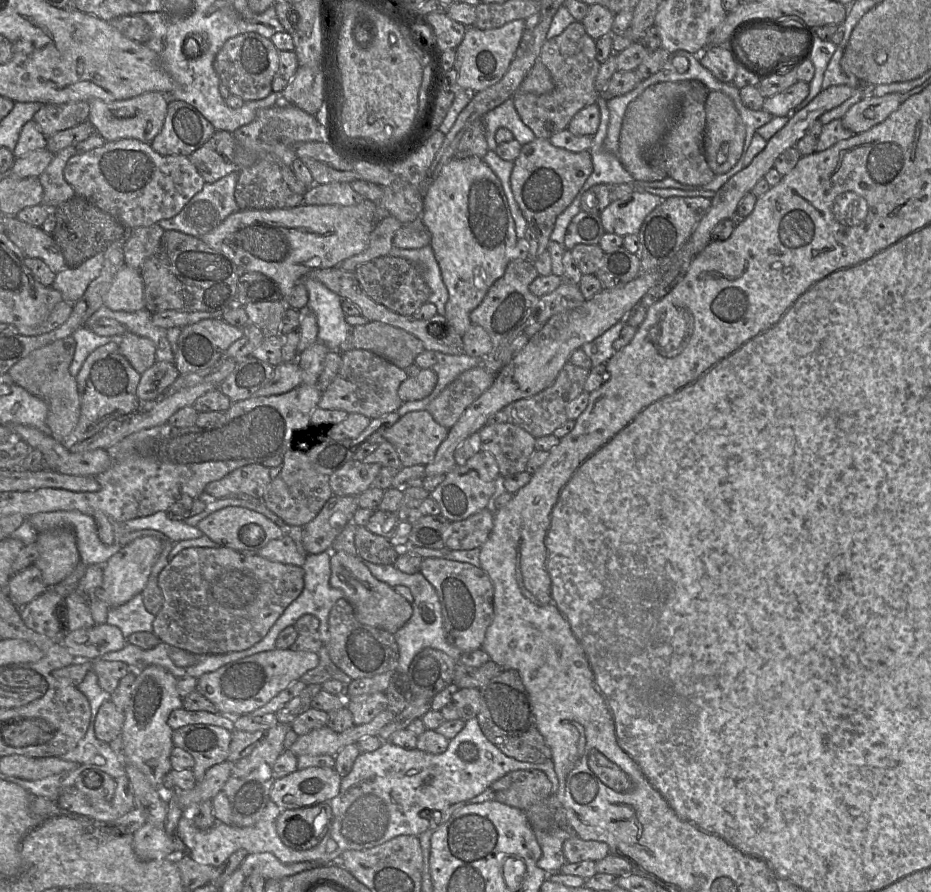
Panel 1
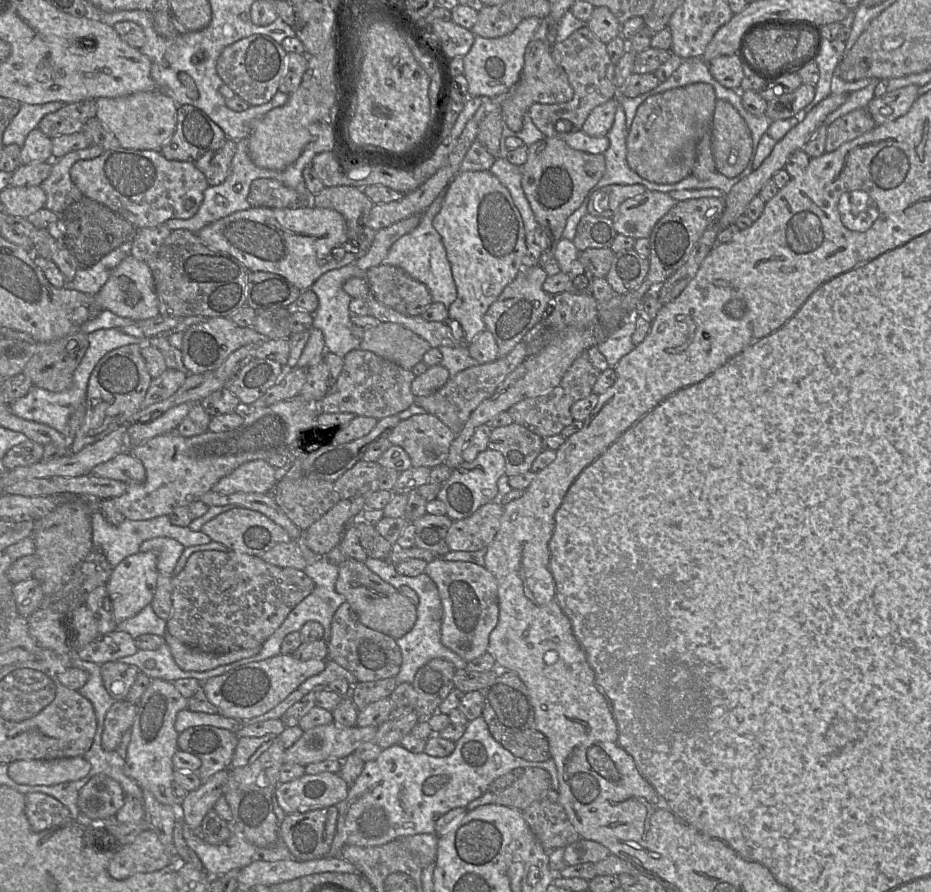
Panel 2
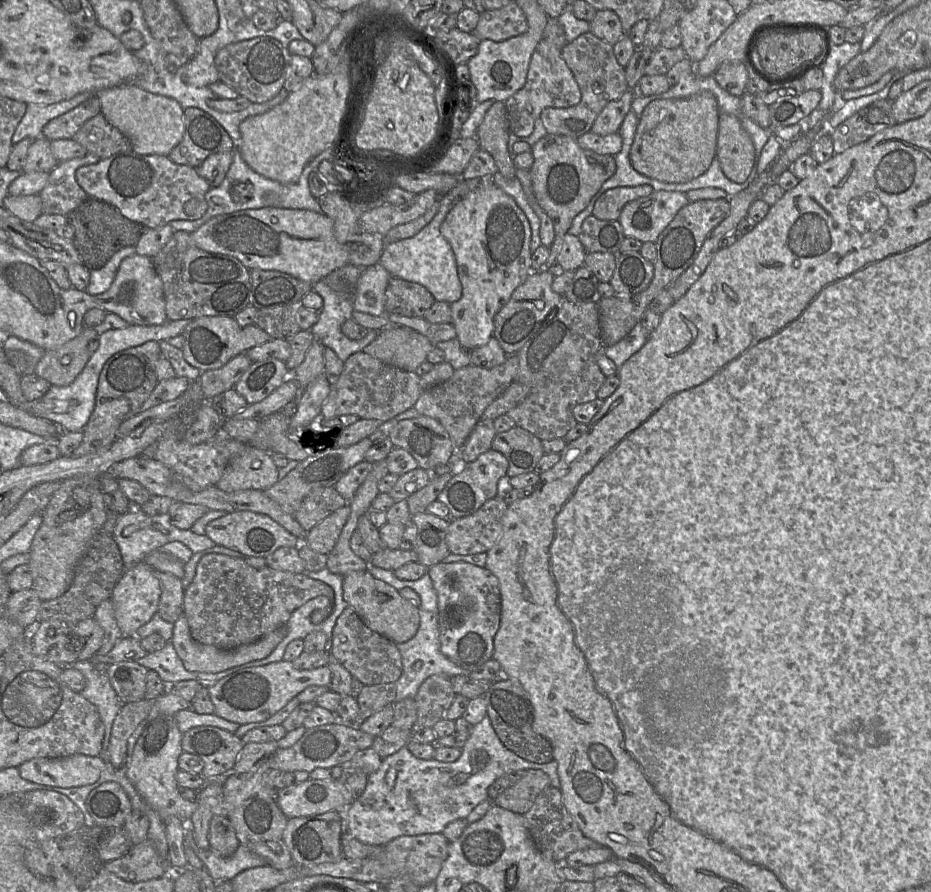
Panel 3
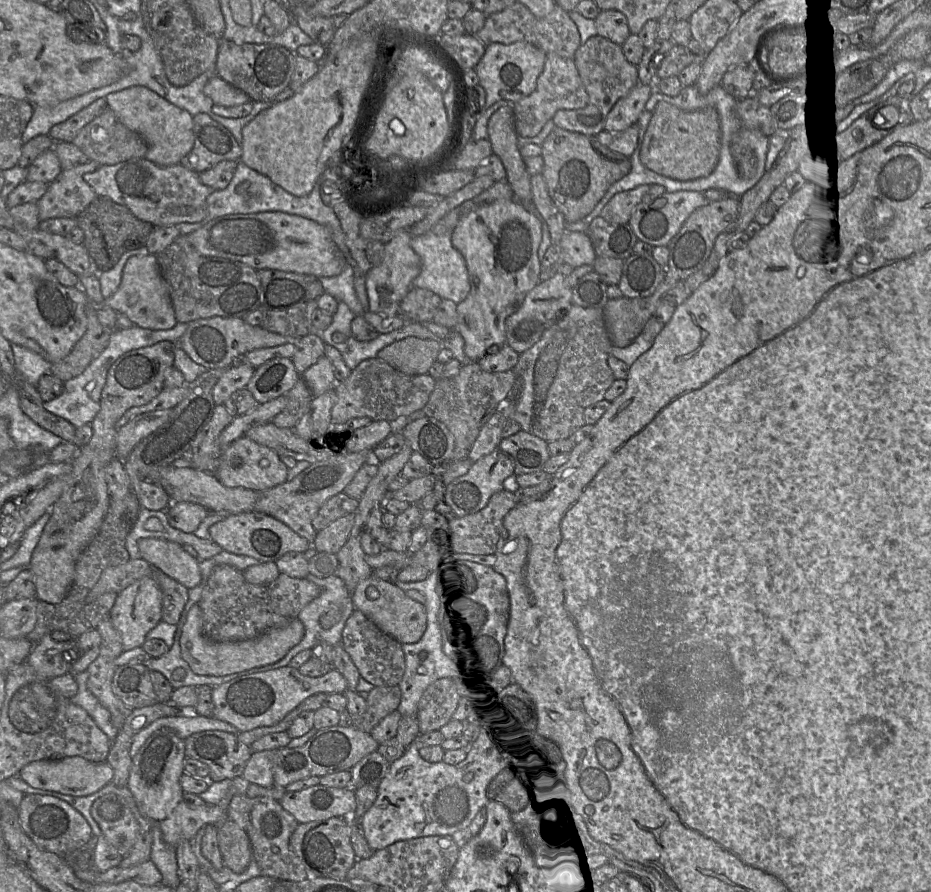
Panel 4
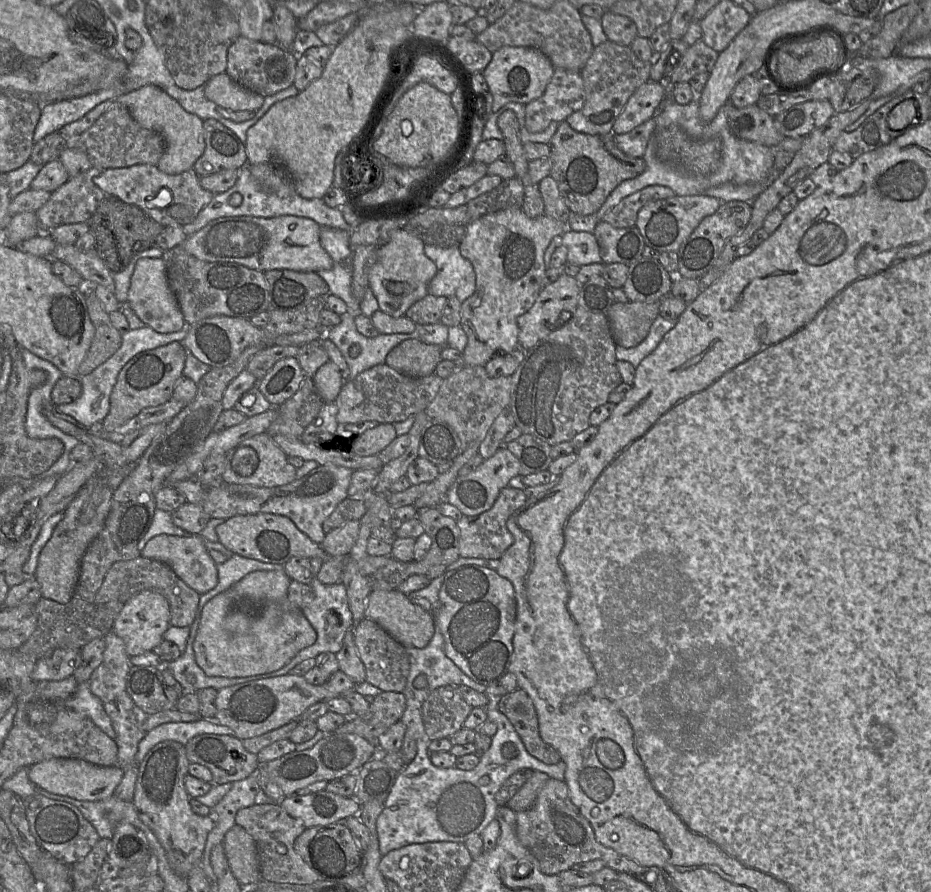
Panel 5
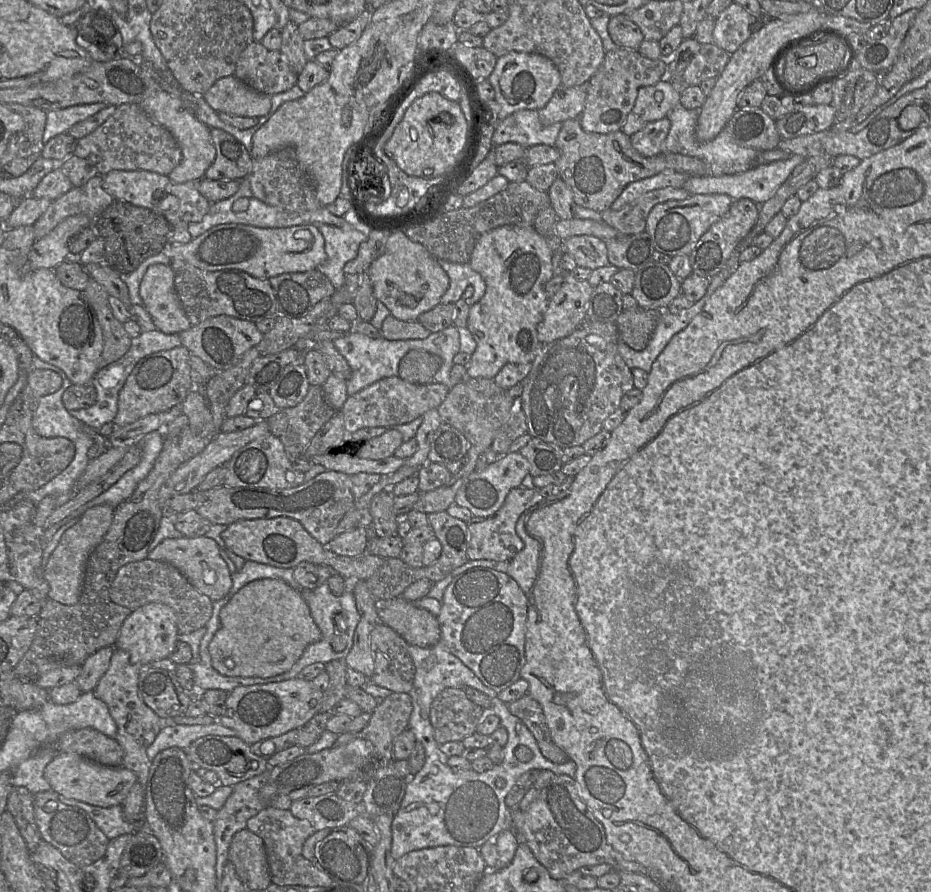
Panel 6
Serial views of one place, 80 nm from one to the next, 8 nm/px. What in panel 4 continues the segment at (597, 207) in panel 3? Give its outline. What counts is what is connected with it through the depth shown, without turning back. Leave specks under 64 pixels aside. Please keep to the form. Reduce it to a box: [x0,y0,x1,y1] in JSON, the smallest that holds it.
[600,184,667,224]

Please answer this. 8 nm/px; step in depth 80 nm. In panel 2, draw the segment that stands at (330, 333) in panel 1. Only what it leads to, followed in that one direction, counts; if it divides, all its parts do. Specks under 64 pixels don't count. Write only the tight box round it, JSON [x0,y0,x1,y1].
[309,263,365,358]

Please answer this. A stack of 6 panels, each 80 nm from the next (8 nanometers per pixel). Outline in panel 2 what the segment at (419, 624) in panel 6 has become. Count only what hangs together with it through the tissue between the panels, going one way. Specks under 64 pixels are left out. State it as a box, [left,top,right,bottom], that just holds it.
[335,558,417,640]

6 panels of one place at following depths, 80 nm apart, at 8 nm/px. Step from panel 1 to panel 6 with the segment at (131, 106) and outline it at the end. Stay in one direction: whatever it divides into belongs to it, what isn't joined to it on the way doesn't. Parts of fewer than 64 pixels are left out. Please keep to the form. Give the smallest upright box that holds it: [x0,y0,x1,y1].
[139,89,216,183]

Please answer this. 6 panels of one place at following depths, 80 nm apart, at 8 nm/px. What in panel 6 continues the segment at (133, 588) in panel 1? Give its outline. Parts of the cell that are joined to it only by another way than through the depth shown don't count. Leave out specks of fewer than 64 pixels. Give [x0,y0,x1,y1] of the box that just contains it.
[115,603,179,665]

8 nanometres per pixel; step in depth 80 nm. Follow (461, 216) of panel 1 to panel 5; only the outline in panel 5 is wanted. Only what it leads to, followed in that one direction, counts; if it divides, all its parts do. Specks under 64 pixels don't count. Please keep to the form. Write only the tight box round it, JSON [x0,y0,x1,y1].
[458,207,571,368]

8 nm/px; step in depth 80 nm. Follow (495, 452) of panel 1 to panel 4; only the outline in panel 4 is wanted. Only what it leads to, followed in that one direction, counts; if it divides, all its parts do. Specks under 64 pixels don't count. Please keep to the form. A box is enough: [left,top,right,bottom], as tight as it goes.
[498,430,550,476]

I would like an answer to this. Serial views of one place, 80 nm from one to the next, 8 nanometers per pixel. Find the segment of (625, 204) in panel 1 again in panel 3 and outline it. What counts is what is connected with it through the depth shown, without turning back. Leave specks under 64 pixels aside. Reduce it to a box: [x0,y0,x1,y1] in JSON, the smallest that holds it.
[618,191,690,242]

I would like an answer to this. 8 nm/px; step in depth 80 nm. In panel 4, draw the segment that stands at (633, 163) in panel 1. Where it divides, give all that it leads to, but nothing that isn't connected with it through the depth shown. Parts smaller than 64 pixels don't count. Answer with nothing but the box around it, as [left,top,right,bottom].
[639,101,721,181]

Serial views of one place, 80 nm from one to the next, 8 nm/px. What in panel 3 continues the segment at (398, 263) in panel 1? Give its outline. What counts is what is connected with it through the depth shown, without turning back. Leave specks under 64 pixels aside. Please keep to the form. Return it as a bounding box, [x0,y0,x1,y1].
[385,277,435,318]

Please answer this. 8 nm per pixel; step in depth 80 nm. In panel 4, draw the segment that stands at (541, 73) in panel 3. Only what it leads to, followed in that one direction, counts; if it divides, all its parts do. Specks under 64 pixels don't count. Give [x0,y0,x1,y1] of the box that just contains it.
[513,54,588,137]

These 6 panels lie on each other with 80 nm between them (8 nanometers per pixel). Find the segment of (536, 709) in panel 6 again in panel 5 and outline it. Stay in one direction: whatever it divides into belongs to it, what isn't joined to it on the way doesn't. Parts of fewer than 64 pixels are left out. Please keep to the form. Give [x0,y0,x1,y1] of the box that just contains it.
[497,688,562,765]

